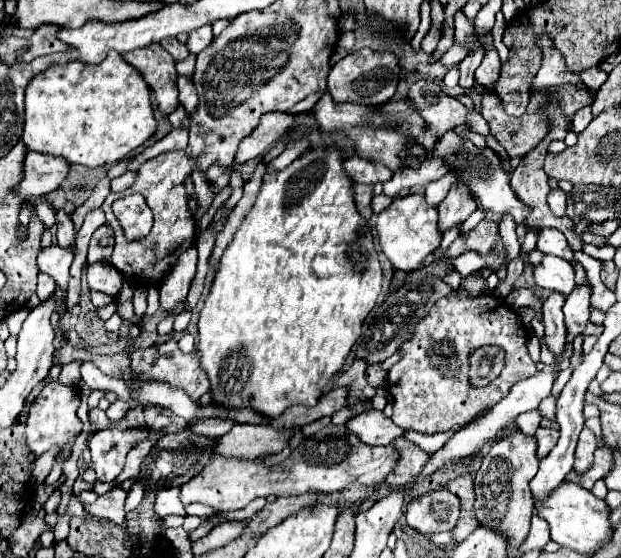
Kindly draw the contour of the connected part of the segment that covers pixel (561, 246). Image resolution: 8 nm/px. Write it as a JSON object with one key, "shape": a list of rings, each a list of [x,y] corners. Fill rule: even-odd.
{"shape":[[[527,227],[527,231],[533,231],[537,235],[537,249],[547,255],[557,255],[567,261],[573,261],[573,249],[567,245],[567,239],[557,229],[539,229],[539,227]]]}

